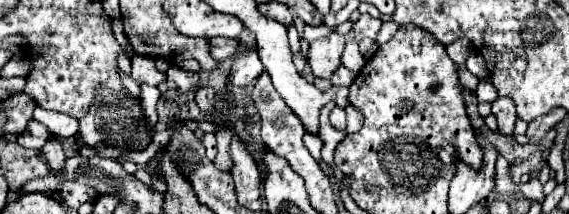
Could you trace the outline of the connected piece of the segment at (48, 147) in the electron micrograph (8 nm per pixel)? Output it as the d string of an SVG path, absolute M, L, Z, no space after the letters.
M52 137L52 139L44 145L42 153L44 153L44 157L46 157L48 165L50 165L52 175L56 175L56 177L58 177L58 173L62 173L62 171L64 171L64 161L66 161L66 155L64 155L62 145L56 141L56 137Z

